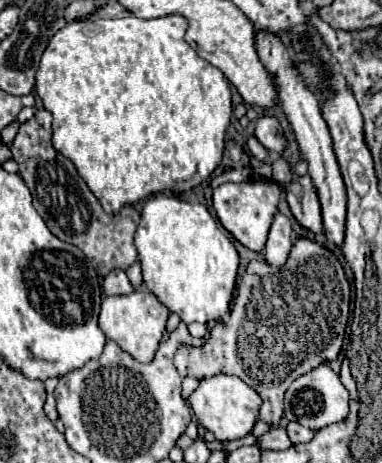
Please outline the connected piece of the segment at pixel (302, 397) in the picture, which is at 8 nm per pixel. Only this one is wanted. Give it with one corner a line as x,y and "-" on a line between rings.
324,363
316,369
312,369
310,373
298,377
288,387
286,399
284,399
284,415
288,417
288,421
296,421
312,431
318,431
318,429
328,427
332,423
344,421
350,413
348,401
350,401
348,389
340,383
340,377
330,369
330,365

